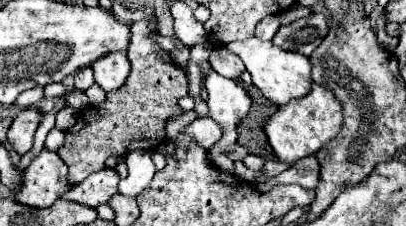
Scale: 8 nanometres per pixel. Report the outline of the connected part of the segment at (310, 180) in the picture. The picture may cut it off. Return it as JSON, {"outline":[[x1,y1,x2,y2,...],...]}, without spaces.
{"outline":[[305,157,301,161,297,161,293,167,289,167,287,171,283,171,281,175,273,177,266,182,258,182,253,180,251,185,259,192,265,193,281,184,298,184,305,189,315,189,319,183,319,161,315,157]]}

